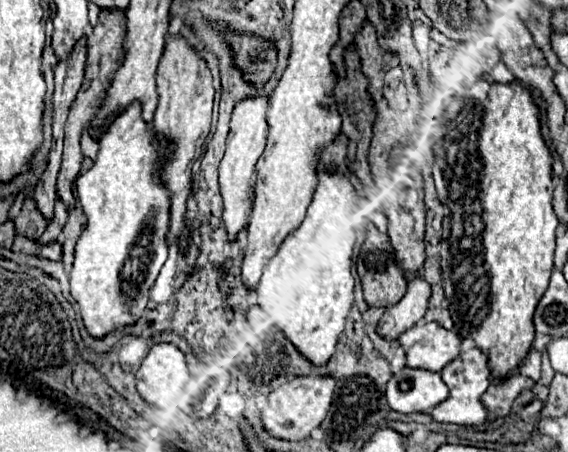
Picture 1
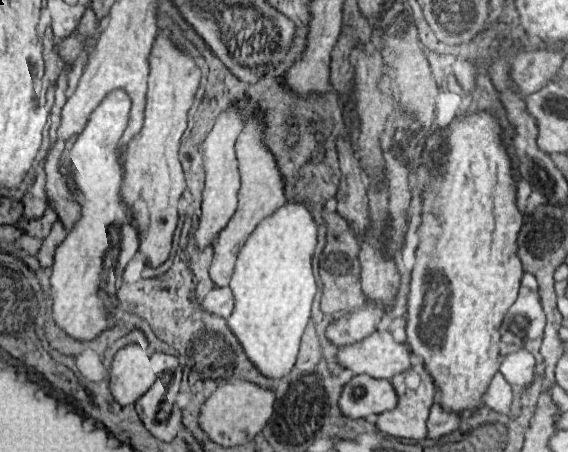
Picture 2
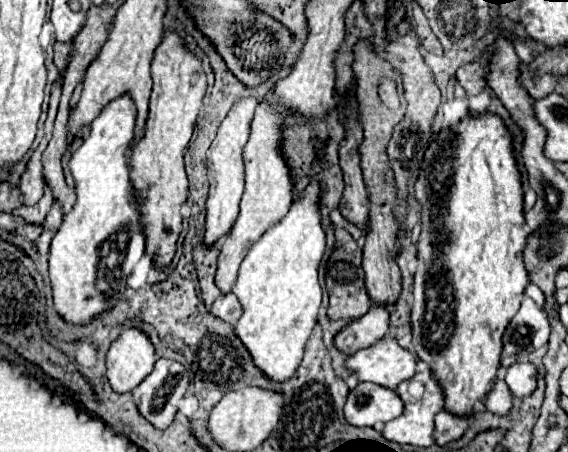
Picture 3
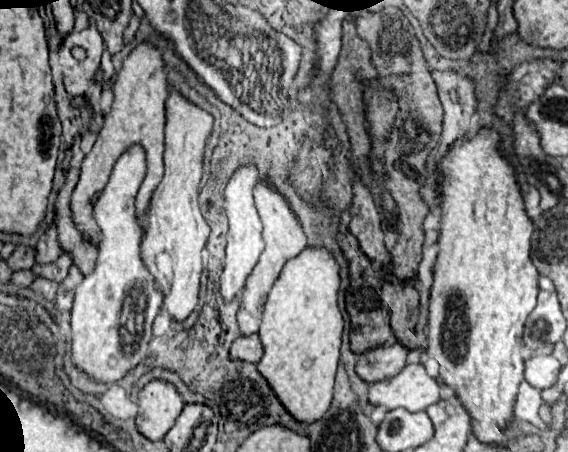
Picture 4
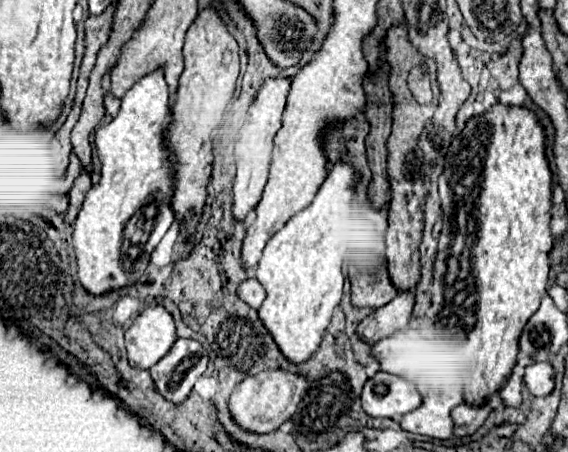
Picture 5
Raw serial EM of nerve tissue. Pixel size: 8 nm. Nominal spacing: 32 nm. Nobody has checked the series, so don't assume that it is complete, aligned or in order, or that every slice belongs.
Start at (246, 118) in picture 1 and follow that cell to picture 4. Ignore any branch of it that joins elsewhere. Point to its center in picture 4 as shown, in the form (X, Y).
(245, 243)

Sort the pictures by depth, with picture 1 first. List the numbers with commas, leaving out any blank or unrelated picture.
1, 5, 3, 2, 4

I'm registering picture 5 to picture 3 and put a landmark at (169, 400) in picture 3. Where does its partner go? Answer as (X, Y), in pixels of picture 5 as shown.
(186, 382)

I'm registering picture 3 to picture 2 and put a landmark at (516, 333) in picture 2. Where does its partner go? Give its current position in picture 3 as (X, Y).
(520, 342)

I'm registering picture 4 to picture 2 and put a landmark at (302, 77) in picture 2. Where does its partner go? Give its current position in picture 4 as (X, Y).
(306, 98)

